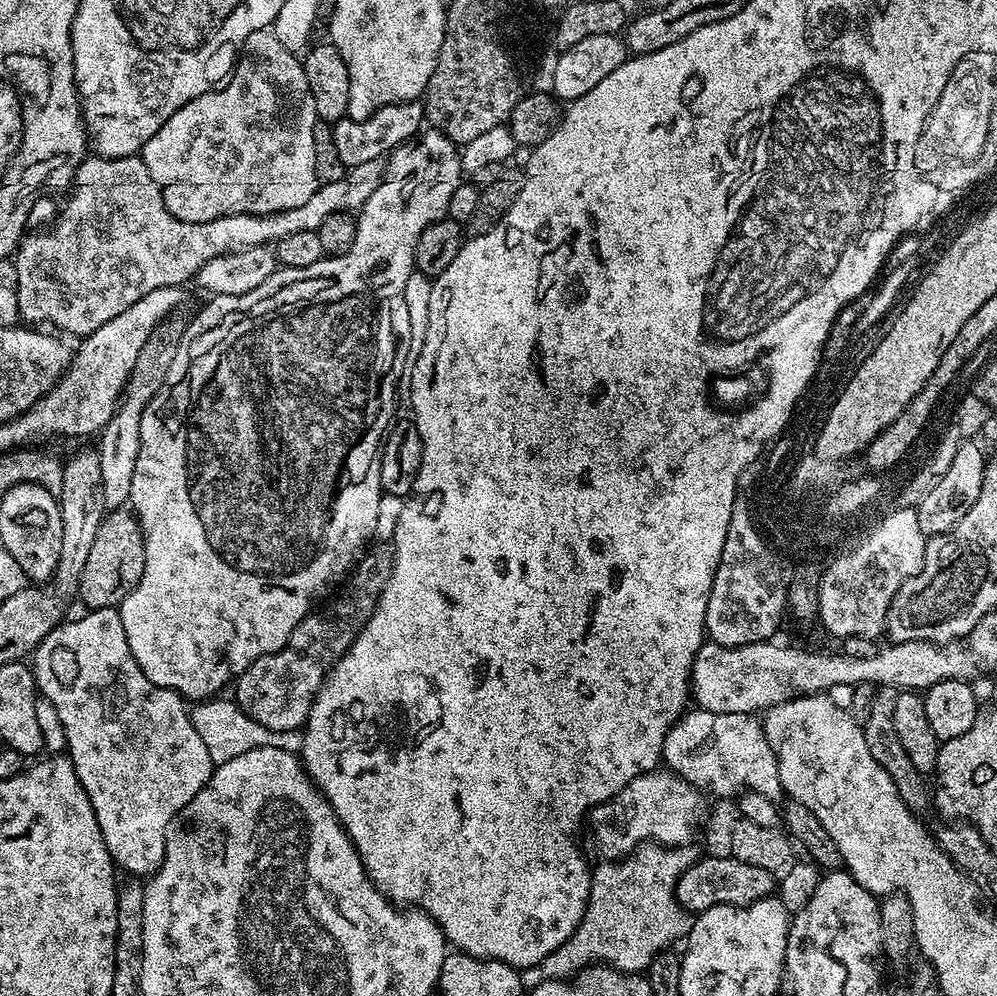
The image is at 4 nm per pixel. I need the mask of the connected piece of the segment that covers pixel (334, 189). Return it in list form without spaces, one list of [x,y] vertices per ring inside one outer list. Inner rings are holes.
[[[99,154],[89,155],[74,170],[75,175],[80,175],[80,188],[73,190],[56,225],[49,232],[25,235],[14,253],[20,316],[36,326],[43,325],[40,324],[43,320],[48,324],[57,324],[61,333],[73,332],[76,338],[89,336],[98,330],[98,326],[110,322],[110,318],[118,318],[122,310],[130,310],[138,298],[146,298],[150,290],[187,285],[187,280],[191,281],[200,273],[201,266],[210,262],[210,258],[218,258],[228,252],[243,252],[254,246],[268,246],[297,230],[320,228],[326,214],[358,210],[366,198],[378,190],[385,167],[385,161],[378,159],[349,168],[342,178],[338,178],[338,182],[320,184],[315,194],[306,201],[306,206],[294,206],[294,210],[282,210],[265,216],[243,212],[195,224],[184,222],[170,212],[159,186],[139,155],[113,160]]]

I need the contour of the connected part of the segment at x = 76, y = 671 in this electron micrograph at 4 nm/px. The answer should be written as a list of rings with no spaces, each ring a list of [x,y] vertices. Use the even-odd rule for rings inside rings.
[[[100,607],[91,609],[88,615],[80,617],[78,620],[63,621],[58,624],[36,647],[32,655],[33,676],[36,680],[37,691],[41,697],[54,703],[55,710],[58,711],[58,718],[62,721],[63,730],[66,732],[66,752],[75,768],[78,780],[82,782],[83,789],[86,790],[87,797],[90,798],[91,805],[94,806],[94,814],[98,819],[99,828],[102,830],[103,841],[106,842],[107,849],[113,858],[113,863],[119,869],[124,869],[132,876],[151,875],[160,868],[161,862],[165,858],[165,836],[173,818],[185,808],[202,790],[202,786],[212,777],[215,764],[210,758],[210,752],[206,747],[206,742],[202,741],[201,729],[196,728],[192,722],[186,707],[187,703],[179,692],[174,692],[166,687],[160,687],[150,682],[145,676],[145,672],[138,666],[137,659],[130,651],[129,643],[126,641],[126,632],[123,629],[122,618],[117,607]]]

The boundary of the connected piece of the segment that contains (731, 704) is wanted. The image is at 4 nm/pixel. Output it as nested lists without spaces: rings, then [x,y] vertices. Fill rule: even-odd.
[[[919,640],[918,642],[895,642],[886,646],[880,646],[877,654],[871,658],[852,658],[843,654],[827,656],[824,652],[806,652],[802,648],[782,646],[775,641],[760,641],[750,643],[742,647],[722,647],[712,641],[705,641],[695,656],[695,664],[692,667],[692,696],[703,711],[710,713],[746,713],[758,714],[791,700],[793,696],[810,696],[813,694],[827,693],[832,686],[850,684],[875,684],[886,687],[894,687],[897,690],[927,690],[943,680],[967,680],[973,679],[972,675],[978,671],[978,664],[972,654],[963,643],[935,644]]]

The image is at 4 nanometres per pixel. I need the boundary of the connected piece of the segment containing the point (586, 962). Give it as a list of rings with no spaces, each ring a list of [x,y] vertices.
[[[645,842],[627,858],[621,858],[611,862],[600,862],[600,865],[595,865],[592,872],[592,885],[590,886],[590,894],[588,895],[588,905],[584,911],[582,922],[578,926],[578,930],[574,930],[574,934],[566,942],[562,942],[562,946],[558,946],[558,950],[554,950],[547,956],[544,961],[538,965],[538,974],[540,980],[555,980],[557,978],[571,978],[577,972],[584,971],[585,968],[595,965],[597,962],[603,962],[605,965],[618,968],[622,972],[630,972],[633,974],[643,973],[650,966],[652,959],[658,953],[673,947],[672,943],[675,940],[683,941],[688,935],[688,931],[692,929],[694,919],[693,913],[689,912],[676,900],[676,883],[680,880],[680,876],[689,868],[691,864],[695,864],[698,859],[698,853],[692,849],[692,846],[665,846],[655,842]]]

